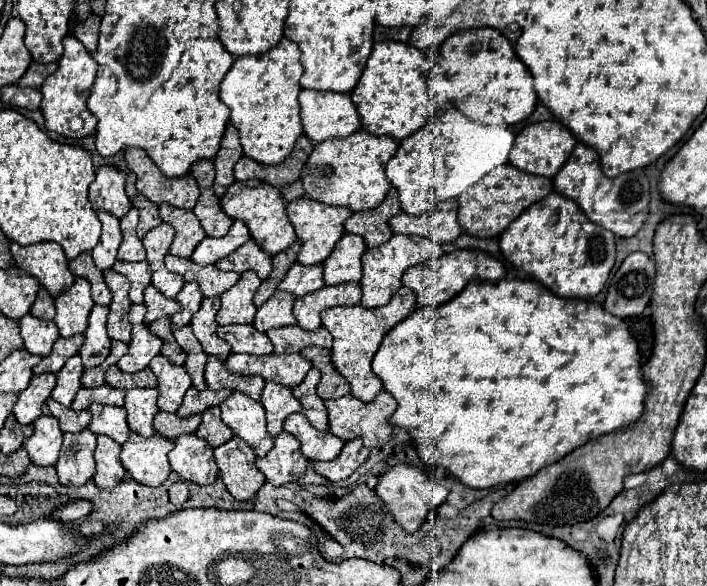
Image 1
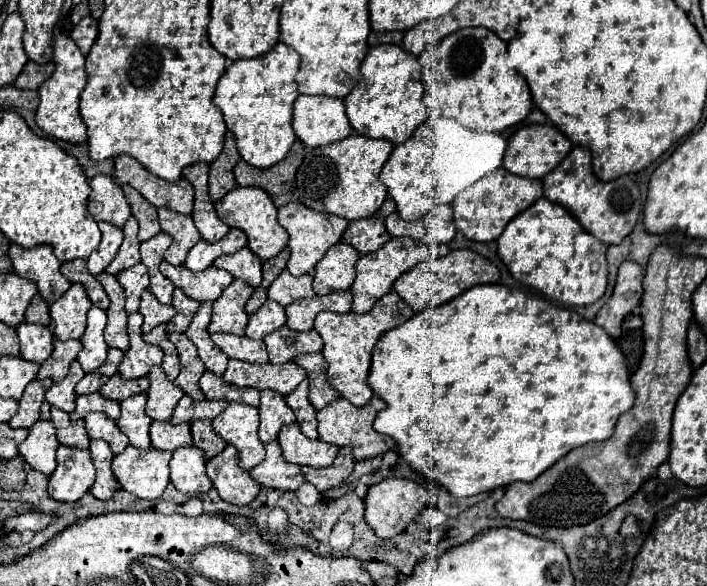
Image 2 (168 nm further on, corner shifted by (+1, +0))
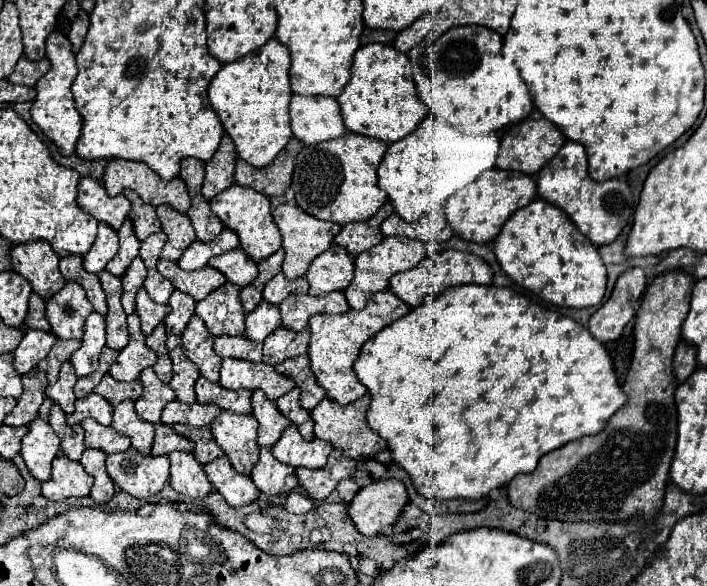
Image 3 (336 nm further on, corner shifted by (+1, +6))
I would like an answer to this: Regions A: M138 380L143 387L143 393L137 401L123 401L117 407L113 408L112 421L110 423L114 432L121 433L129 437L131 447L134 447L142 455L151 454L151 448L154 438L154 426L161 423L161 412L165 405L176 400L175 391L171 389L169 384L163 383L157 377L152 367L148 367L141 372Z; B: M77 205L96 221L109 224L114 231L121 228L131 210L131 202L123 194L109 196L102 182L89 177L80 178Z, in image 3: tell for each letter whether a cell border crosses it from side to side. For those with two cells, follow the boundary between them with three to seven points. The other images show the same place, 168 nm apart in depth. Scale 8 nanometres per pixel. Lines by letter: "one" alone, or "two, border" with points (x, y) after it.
A: two, border (134, 402), (133, 407), (136, 414), (142, 420), (154, 425)
B: one

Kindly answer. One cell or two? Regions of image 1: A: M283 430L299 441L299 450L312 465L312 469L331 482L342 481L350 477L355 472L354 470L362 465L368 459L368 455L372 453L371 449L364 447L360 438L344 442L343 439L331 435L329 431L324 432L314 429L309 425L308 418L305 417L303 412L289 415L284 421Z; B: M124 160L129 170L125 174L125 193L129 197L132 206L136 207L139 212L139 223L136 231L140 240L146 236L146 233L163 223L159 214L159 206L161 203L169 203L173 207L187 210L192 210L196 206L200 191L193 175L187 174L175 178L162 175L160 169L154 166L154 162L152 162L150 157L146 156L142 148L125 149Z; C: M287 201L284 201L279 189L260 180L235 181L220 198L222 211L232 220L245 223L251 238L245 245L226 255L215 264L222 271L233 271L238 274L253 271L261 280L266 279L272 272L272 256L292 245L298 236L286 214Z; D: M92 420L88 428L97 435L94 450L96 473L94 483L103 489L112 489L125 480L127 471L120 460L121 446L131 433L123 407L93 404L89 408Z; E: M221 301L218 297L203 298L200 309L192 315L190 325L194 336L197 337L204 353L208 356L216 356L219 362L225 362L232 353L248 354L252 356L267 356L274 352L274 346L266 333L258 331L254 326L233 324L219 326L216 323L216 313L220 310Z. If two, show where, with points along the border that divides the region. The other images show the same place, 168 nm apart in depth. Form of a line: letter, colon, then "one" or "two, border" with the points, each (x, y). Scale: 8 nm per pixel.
A: two, border (345, 442), (341, 451), (332, 460), (312, 461), (310, 463)
B: two, border (129, 171), (135, 175), (135, 188), (158, 206)
C: two, border (250, 238), (261, 248), (271, 256)
D: two, border (97, 436), (105, 434), (121, 445)
E: two, border (218, 325), (215, 328), (215, 332), (233, 352)

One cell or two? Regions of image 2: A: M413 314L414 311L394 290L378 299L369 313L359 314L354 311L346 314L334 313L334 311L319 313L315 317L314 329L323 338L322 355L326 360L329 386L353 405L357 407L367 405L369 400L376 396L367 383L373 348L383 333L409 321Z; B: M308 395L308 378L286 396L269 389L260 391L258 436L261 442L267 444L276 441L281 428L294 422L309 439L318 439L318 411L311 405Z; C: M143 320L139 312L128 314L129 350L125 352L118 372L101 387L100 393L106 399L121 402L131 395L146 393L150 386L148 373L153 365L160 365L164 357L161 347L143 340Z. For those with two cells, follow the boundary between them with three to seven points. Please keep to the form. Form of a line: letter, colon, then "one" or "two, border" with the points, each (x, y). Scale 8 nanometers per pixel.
A: one
B: two, border (285, 396), (284, 401), (295, 415), (296, 421)
C: two, border (118, 372), (122, 378), (127, 379), (137, 378), (144, 374), (147, 375)

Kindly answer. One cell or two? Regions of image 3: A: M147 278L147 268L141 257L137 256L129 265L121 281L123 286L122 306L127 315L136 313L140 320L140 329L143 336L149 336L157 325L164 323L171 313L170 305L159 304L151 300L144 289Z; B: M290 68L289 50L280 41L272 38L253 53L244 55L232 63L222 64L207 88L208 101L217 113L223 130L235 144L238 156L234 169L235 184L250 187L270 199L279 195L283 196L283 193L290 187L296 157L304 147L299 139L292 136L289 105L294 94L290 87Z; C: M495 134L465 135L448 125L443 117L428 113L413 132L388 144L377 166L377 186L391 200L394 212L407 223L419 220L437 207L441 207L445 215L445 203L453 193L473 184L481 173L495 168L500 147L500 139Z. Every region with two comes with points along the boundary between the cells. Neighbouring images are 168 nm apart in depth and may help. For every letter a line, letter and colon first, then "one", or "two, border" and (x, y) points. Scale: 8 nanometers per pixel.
A: two, border (143, 286), (134, 296), (136, 312)
B: two, border (292, 136), (273, 160), (265, 166), (252, 166), (243, 158), (238, 158)
C: one

